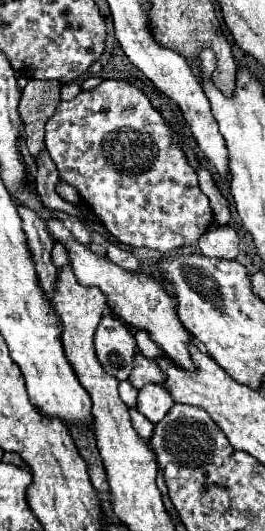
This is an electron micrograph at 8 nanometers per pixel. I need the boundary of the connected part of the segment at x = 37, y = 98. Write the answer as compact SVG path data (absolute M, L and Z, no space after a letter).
M29 79L21 93L19 113L25 125L25 145L33 159L37 159L45 149L45 123L61 103L59 87L61 85L55 81Z

